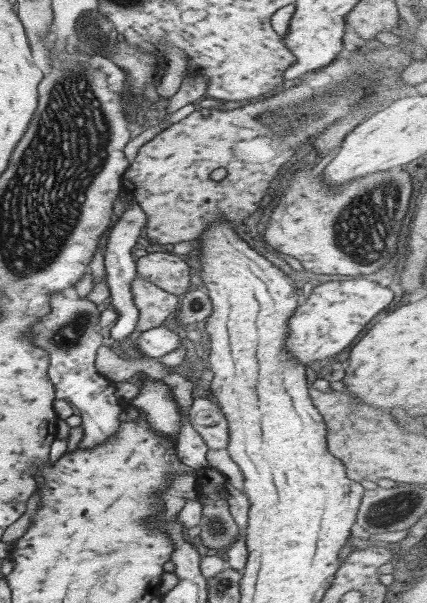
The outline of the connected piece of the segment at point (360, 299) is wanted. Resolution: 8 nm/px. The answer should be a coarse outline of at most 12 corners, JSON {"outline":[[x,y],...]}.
{"outline":[[364,277],[317,284],[288,319],[283,353],[333,359],[389,305]]}

